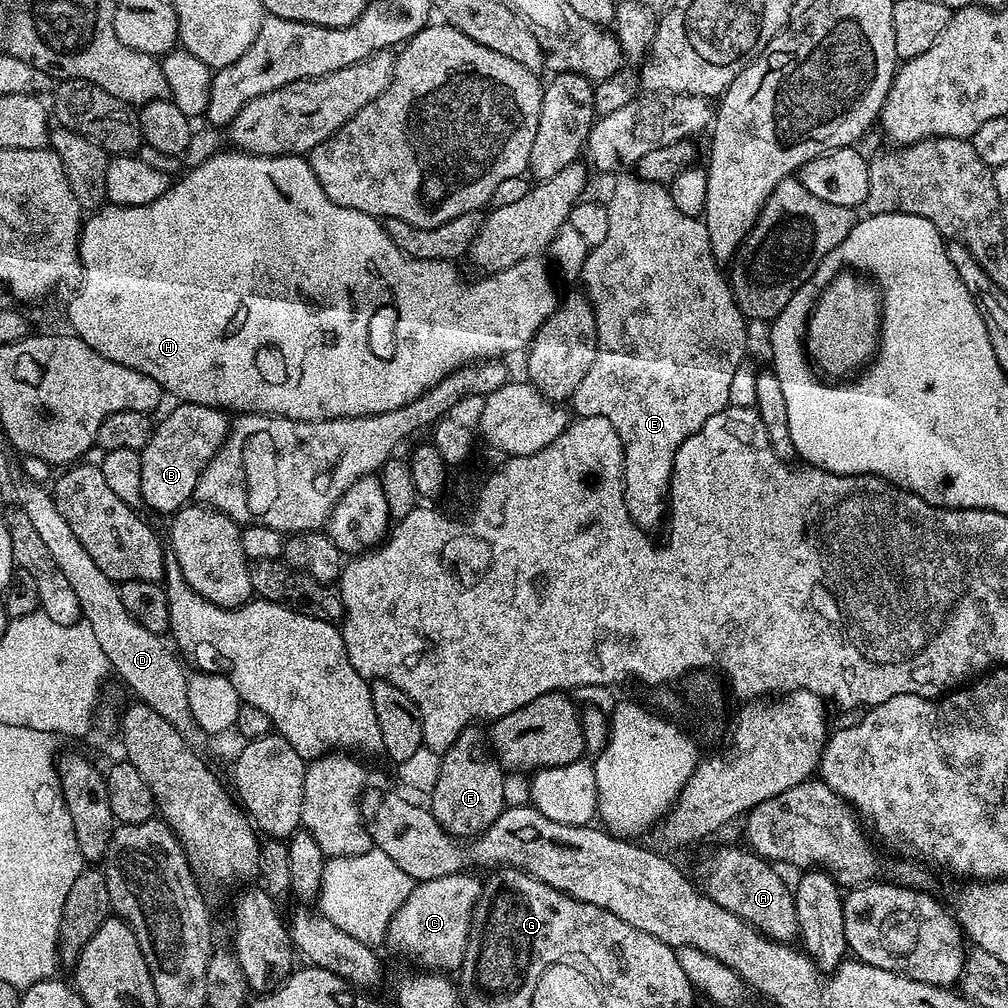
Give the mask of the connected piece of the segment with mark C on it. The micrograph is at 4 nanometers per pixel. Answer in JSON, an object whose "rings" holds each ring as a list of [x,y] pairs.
{"rings":[[[463,871],[419,881],[390,918],[387,943],[392,943],[402,955],[417,960],[421,969],[455,973],[464,963],[474,909],[482,899],[481,877],[468,875],[467,871]]]}

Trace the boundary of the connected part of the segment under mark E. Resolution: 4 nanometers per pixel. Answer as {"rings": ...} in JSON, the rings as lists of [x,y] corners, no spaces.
{"rings":[[[629,174],[617,182],[612,197],[607,197],[606,203],[610,214],[610,230],[606,233],[606,242],[598,242],[598,246],[590,249],[582,273],[582,288],[592,304],[596,319],[596,357],[594,366],[590,366],[586,378],[582,378],[582,382],[578,382],[578,390],[572,395],[570,408],[577,417],[601,416],[606,418],[606,422],[610,422],[610,426],[614,426],[624,447],[622,467],[626,510],[639,528],[653,530],[652,528],[658,527],[659,524],[661,527],[666,516],[666,501],[672,482],[672,467],[682,442],[698,430],[702,430],[706,418],[714,418],[714,414],[729,407],[730,382],[734,378],[734,370],[738,370],[738,366],[745,363],[744,351],[748,348],[750,324],[736,304],[729,281],[727,279],[724,281],[724,276],[720,273],[721,265],[710,250],[710,234],[706,234],[703,219],[682,214],[682,210],[678,210],[678,206],[674,206],[671,191],[665,185],[646,182],[635,174]]]}

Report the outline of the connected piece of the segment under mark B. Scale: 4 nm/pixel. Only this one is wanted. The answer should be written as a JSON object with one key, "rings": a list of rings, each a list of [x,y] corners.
{"rings":[[[201,404],[175,405],[177,408],[152,429],[150,442],[140,452],[142,462],[142,500],[156,512],[175,514],[195,497],[196,487],[209,463],[224,445],[230,420],[219,408]]]}

